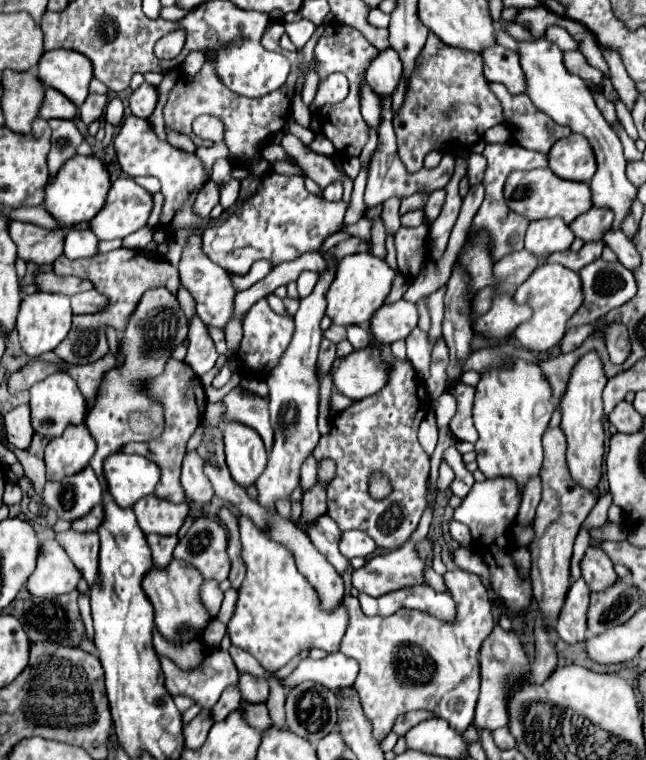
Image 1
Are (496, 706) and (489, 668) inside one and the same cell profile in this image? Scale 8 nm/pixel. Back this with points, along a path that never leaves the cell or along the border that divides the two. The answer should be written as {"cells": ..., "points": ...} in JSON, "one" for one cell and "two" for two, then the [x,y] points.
{"cells":"one","points":[[494,693]]}

